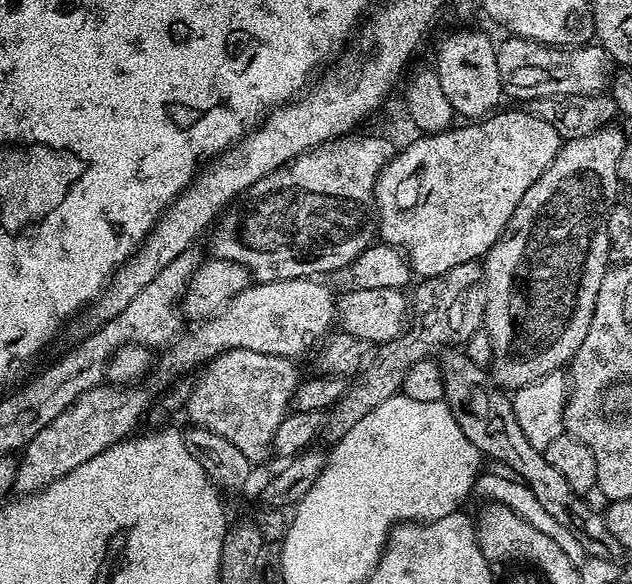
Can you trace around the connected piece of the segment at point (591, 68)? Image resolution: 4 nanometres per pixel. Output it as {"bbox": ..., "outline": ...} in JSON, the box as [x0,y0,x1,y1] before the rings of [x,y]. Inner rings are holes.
{"bbox":[496,37,611,101],"outline":[[[510,37],[507,40],[507,43],[499,42],[496,50],[502,89],[509,98],[511,95],[514,99],[529,101],[560,95],[596,95],[607,90],[611,64],[602,47],[551,47],[548,43],[533,43],[530,39]]]}

